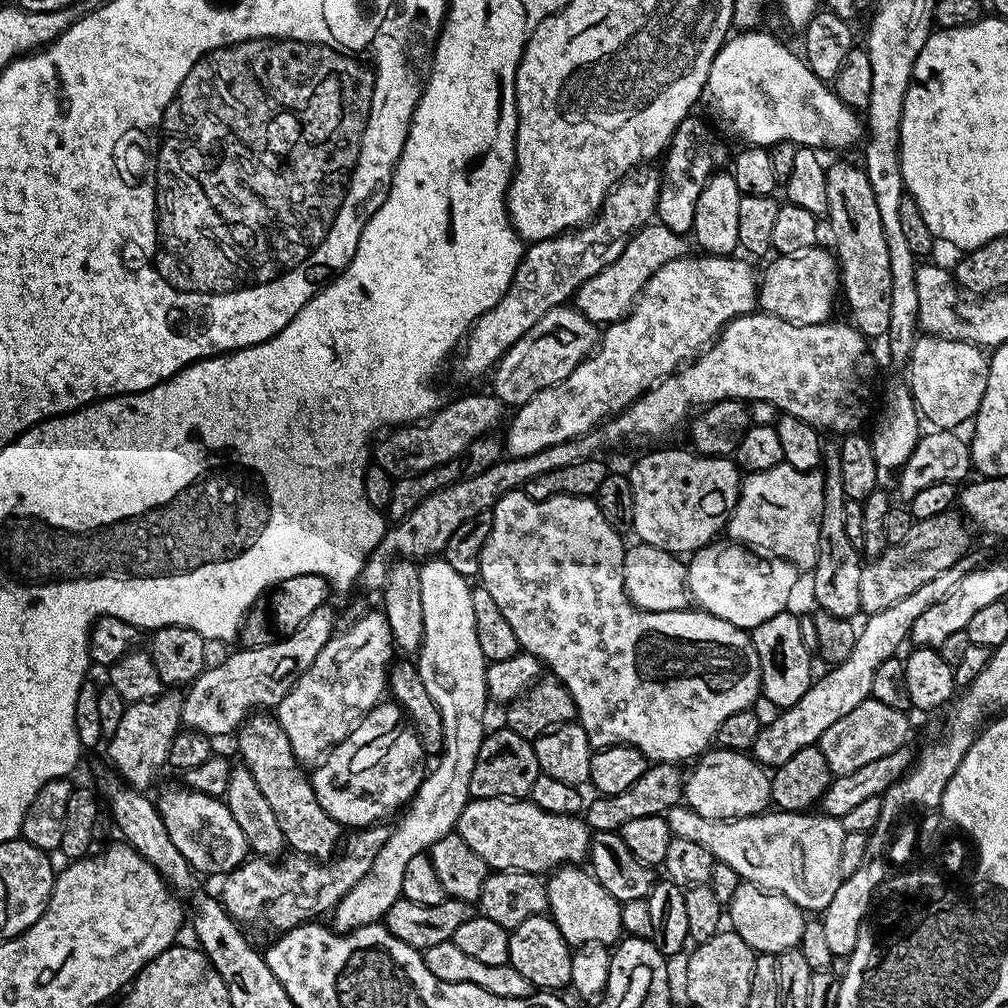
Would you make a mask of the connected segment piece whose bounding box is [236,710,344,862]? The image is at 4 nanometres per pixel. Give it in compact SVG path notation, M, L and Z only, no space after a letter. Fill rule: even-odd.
M262 710L252 713L237 729L237 738L241 761L250 770L258 790L272 807L285 845L295 855L308 856L321 862L330 860L343 837L343 825L330 818L318 802L311 781L306 774L304 776L304 770L290 747L290 740L275 715Z

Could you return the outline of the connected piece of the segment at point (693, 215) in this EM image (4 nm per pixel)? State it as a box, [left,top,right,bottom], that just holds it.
[655,114,724,233]

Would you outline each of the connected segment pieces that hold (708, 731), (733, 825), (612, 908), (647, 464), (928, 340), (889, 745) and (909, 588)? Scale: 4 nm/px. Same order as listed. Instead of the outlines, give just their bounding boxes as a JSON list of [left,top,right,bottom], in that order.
[[479,490,761,762],[666,806,844,914],[546,866,624,946],[627,448,742,554],[906,335,989,430],[818,698,908,777],[858,511,972,614]]

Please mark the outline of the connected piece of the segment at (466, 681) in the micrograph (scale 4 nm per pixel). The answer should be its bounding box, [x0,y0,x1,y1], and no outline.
[330,556,490,934]

